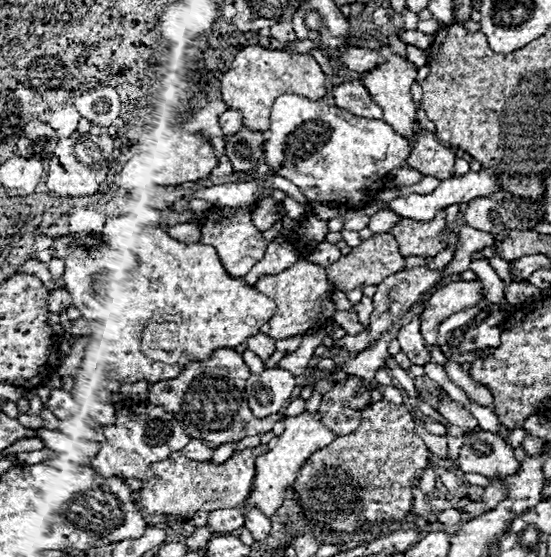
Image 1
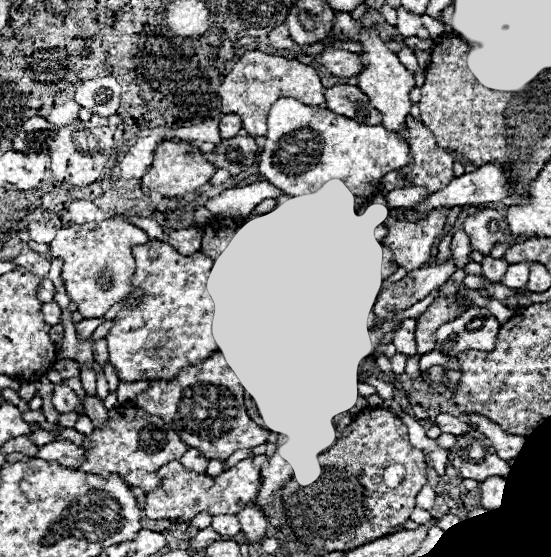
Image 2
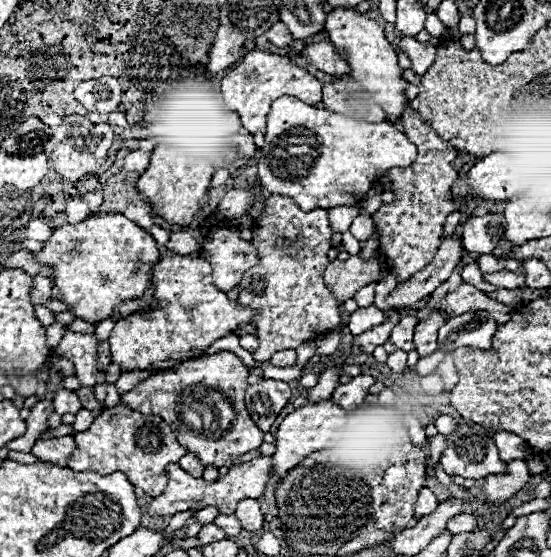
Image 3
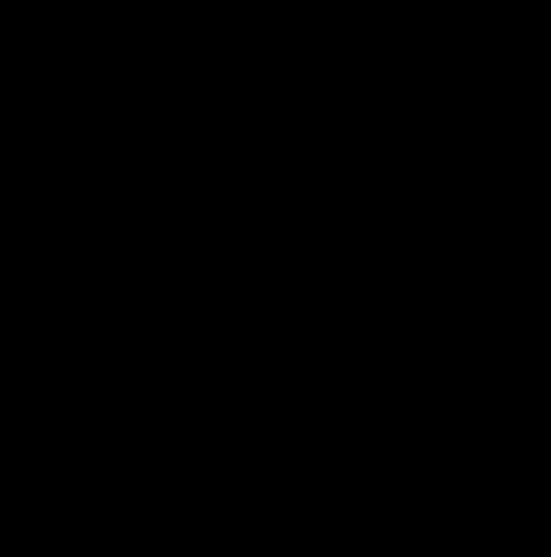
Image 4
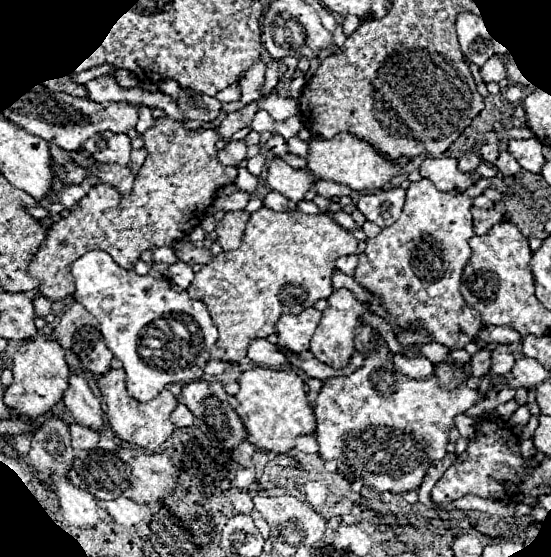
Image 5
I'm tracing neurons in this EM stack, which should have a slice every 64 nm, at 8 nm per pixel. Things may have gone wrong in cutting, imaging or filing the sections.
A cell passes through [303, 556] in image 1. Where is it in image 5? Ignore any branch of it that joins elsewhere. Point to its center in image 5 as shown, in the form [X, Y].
[494, 68]

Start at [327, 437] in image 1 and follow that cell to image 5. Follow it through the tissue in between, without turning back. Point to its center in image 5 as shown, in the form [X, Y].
[346, 159]

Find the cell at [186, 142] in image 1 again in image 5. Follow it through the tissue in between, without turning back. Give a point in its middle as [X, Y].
[275, 407]

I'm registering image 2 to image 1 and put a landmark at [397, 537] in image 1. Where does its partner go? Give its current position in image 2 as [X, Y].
[395, 544]

